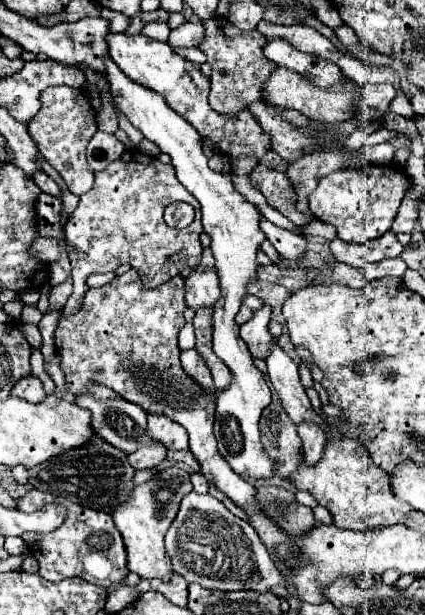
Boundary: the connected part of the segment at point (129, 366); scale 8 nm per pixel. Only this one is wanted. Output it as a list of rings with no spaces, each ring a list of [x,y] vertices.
[[[129,269],[121,277],[115,277],[109,285],[89,289],[79,313],[71,317],[63,315],[59,327],[55,329],[55,349],[61,357],[61,369],[65,371],[65,385],[77,397],[87,385],[99,383],[113,389],[123,399],[141,405],[147,413],[167,415],[169,419],[181,423],[189,433],[189,447],[201,465],[201,473],[207,479],[213,479],[217,489],[249,515],[249,523],[257,529],[265,547],[285,567],[293,567],[297,565],[295,553],[289,557],[277,555],[277,547],[281,543],[293,547],[289,543],[289,535],[283,533],[269,517],[257,513],[255,487],[239,477],[217,451],[213,435],[217,391],[203,391],[191,377],[185,375],[179,363],[177,335],[185,325],[185,307],[185,279],[181,275],[153,291],[147,291],[137,271]]]

